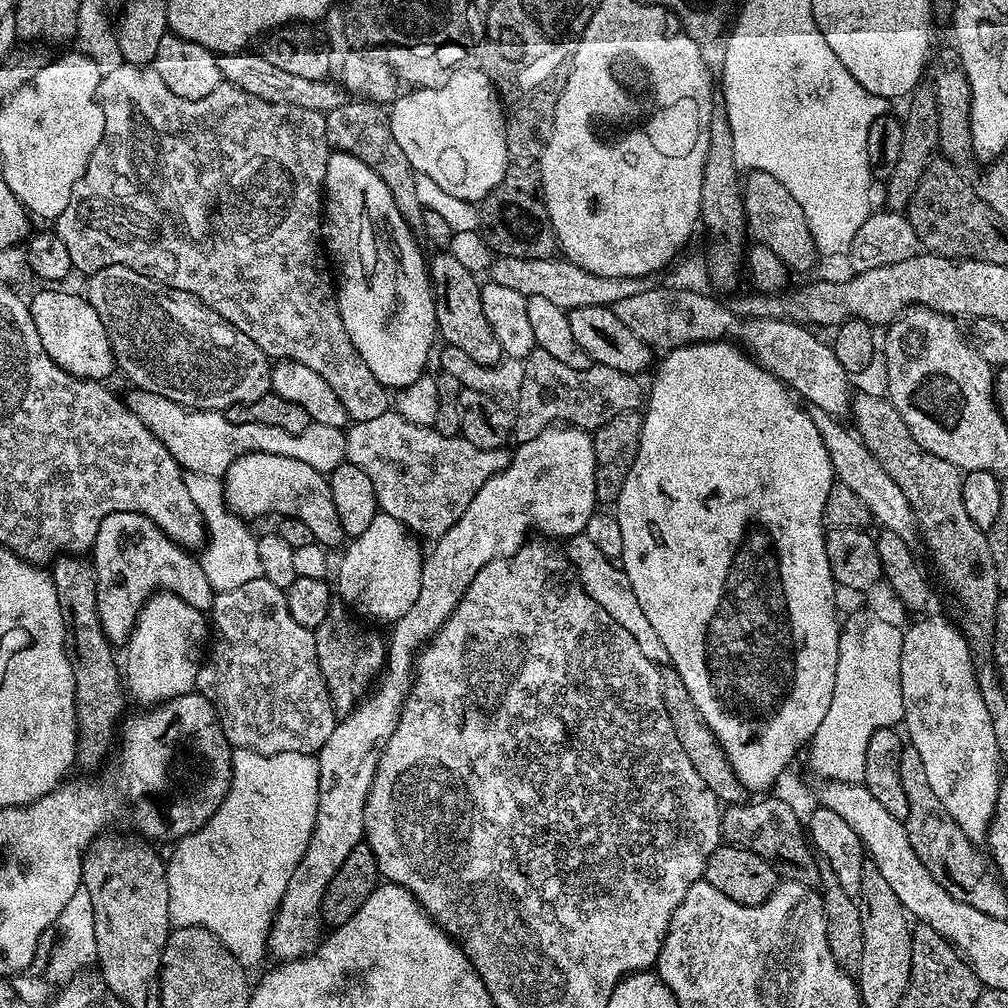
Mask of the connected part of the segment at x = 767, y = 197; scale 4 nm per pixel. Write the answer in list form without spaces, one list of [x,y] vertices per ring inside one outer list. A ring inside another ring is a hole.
[[[749,171],[742,180],[742,195],[746,228],[750,236],[752,231],[751,239],[755,243],[774,250],[774,254],[778,254],[778,258],[782,258],[782,262],[793,273],[804,272],[815,266],[818,253],[806,214],[802,214],[802,206],[798,206],[790,190],[786,190],[778,178],[768,172]]]

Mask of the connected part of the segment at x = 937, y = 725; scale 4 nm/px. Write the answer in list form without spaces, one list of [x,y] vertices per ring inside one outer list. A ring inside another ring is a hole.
[[[928,615],[913,619],[916,621],[909,628],[903,629],[900,663],[900,685],[904,703],[902,728],[906,733],[907,743],[912,744],[914,750],[918,750],[922,763],[926,765],[926,778],[938,802],[946,806],[946,814],[950,814],[950,818],[958,822],[962,834],[966,834],[966,838],[980,846],[988,839],[988,827],[992,825],[992,815],[996,809],[998,790],[1002,783],[1002,753],[998,750],[998,742],[994,742],[990,710],[986,710],[986,702],[982,702],[982,690],[978,690],[978,678],[967,638],[957,625],[955,628],[950,621],[943,620],[940,616]]]

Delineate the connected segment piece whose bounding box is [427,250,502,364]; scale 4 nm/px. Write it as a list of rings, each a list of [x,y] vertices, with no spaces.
[[[447,250],[441,251],[427,261],[428,275],[432,278],[432,295],[436,297],[436,327],[438,336],[447,346],[458,346],[465,354],[470,354],[474,362],[479,364],[498,364],[502,353],[498,346],[498,338],[494,338],[494,330],[490,330],[490,322],[486,322],[486,314],[482,311],[482,287],[477,273],[462,266]]]

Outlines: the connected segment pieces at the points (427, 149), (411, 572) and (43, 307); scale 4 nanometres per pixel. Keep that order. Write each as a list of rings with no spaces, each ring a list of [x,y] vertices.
[[[462,67],[445,85],[397,95],[388,121],[394,142],[402,146],[414,171],[438,182],[454,198],[483,202],[509,170],[504,105],[483,68]]]
[[[377,511],[374,522],[362,530],[362,534],[351,537],[343,549],[340,569],[336,572],[334,588],[339,599],[357,617],[369,616],[372,620],[395,622],[414,606],[418,590],[422,586],[422,566],[425,553],[420,552],[421,541],[398,518]]]
[[[42,290],[31,296],[29,308],[42,346],[56,365],[62,366],[71,376],[97,382],[107,381],[106,378],[115,373],[116,359],[105,326],[83,295],[64,290]]]

